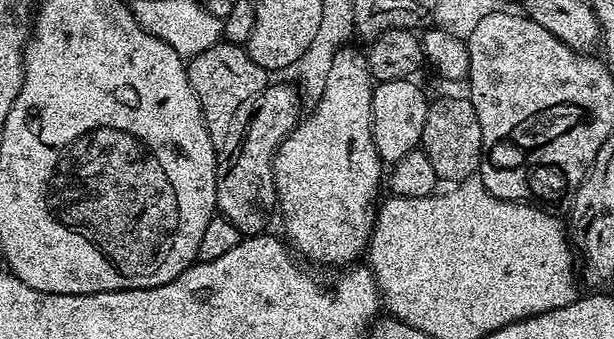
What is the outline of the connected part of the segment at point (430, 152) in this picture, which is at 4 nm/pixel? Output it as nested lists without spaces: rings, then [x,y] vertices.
[[[468,96],[441,97],[434,100],[427,111],[427,123],[423,123],[423,135],[420,148],[424,149],[427,159],[435,166],[435,175],[445,183],[460,183],[468,181],[482,168],[483,150],[481,147],[481,128],[479,115],[475,115],[475,107],[470,103]]]

